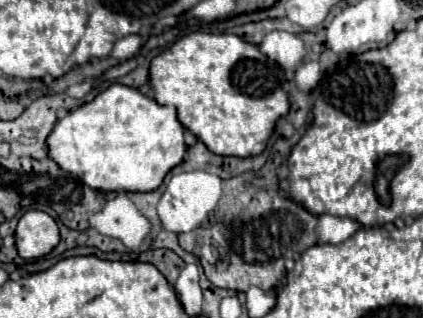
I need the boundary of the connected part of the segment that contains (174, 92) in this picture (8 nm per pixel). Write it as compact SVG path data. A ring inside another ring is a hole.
M191 32L183 36L151 60L149 84L153 88L153 98L163 106L173 106L183 128L193 132L213 154L221 156L249 158L261 154L273 134L275 122L289 112L285 72L261 54L255 44L249 44L235 34Z

